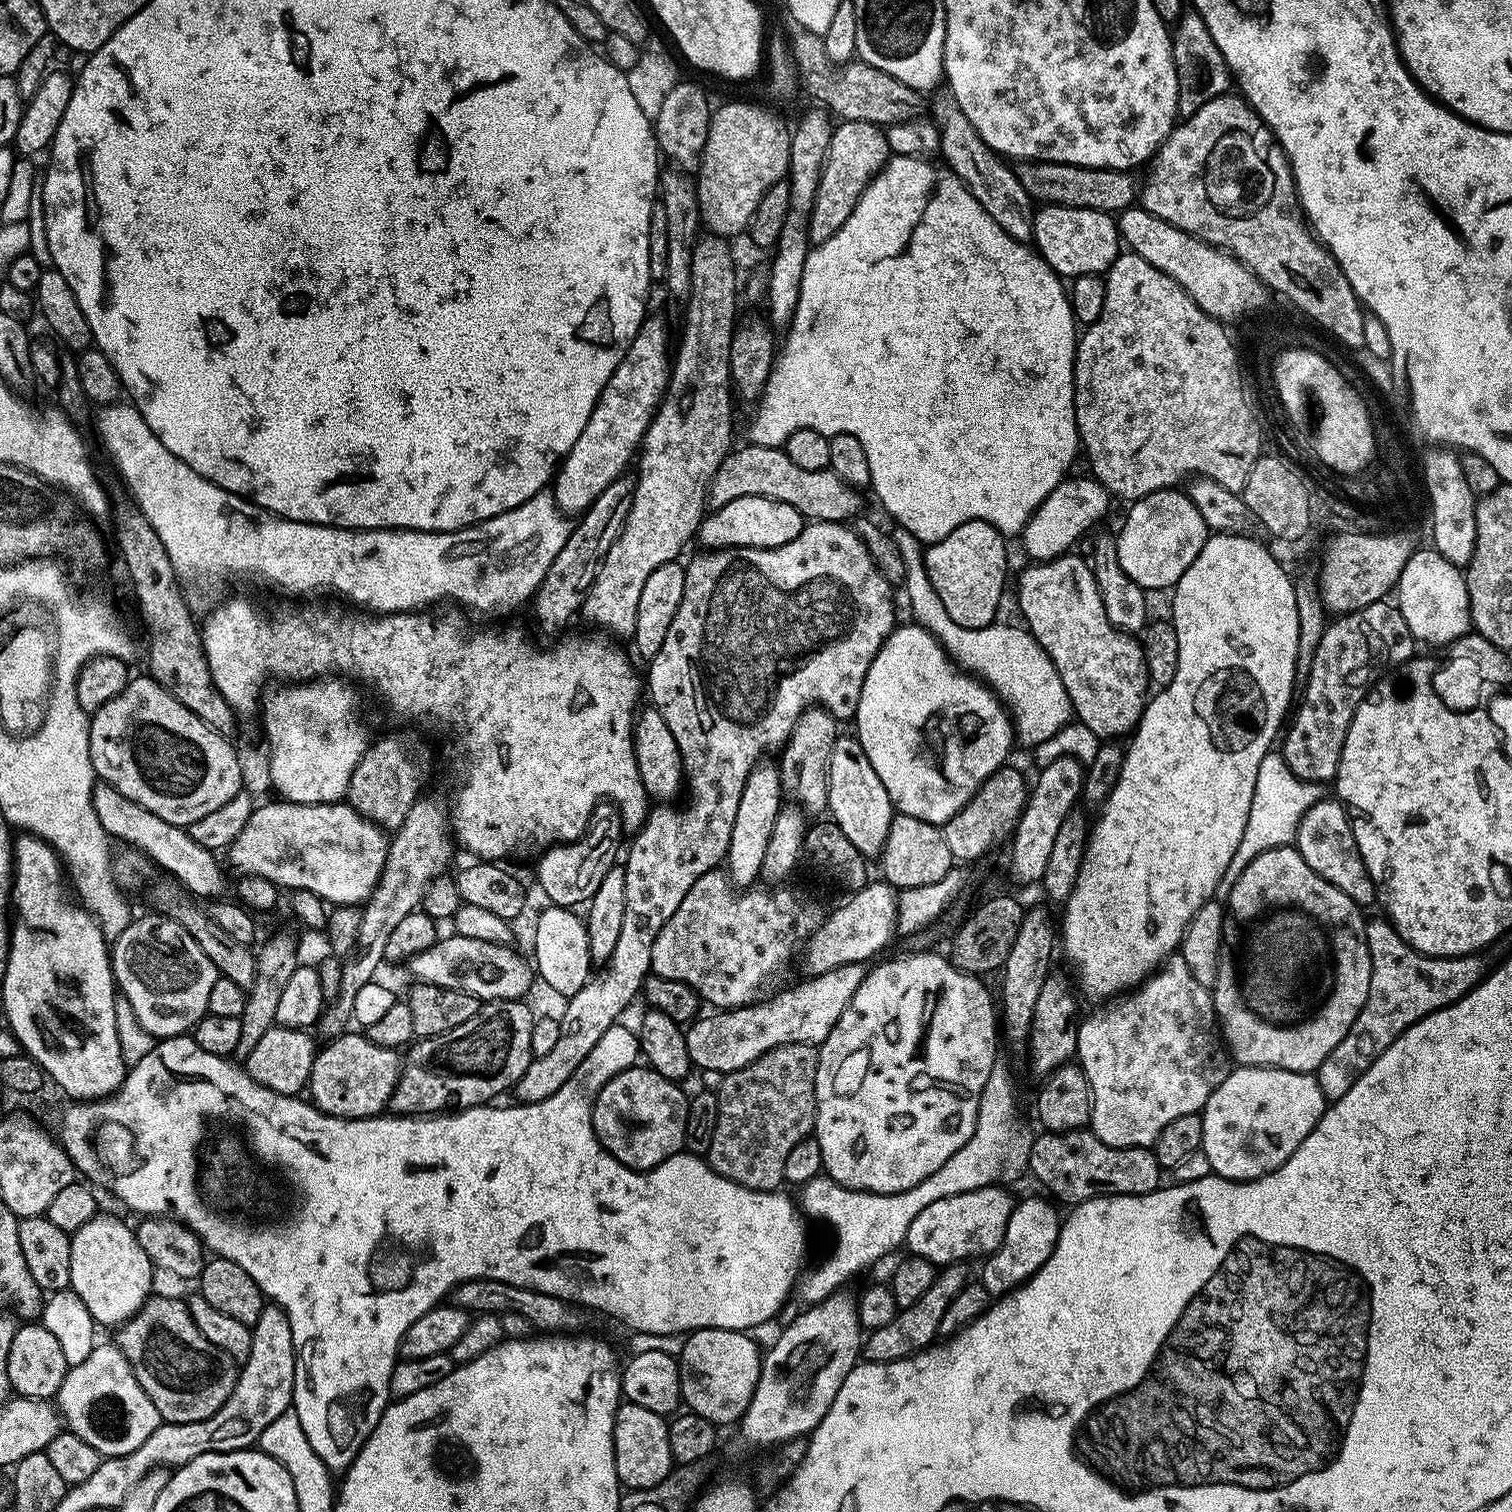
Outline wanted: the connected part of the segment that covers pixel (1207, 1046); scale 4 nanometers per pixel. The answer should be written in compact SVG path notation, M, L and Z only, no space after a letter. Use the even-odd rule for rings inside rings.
M1179 954L1169 956L1164 961L1162 967L1153 972L1143 984L1139 985L1135 990L1121 995L1119 999L1112 1003L1109 1003L1107 1006L1097 1007L1100 1009L1093 1016L1086 1017L1085 1020L1083 1017L1076 1029L1076 1056L1078 1057L1080 1069L1084 1072L1084 1077L1088 1079L1088 1085L1092 1091L1090 1131L1102 1142L1106 1142L1106 1146L1152 1148L1156 1143L1158 1134L1162 1134L1162 1130L1166 1130L1166 1126L1170 1126L1170 1122L1174 1122L1174 1118L1182 1118L1182 1114L1197 1114L1206 1106L1210 1094L1214 1094L1214 1090L1218 1090L1220 1083L1228 1077L1230 1053L1218 1027L1216 1011L1212 1005L1211 991L1200 985L1198 978L1194 978L1194 974L1190 974L1186 962Z

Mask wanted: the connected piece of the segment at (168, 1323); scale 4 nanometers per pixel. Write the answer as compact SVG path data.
M149 1295L144 1305L125 1324L119 1325L120 1333L114 1337L114 1343L130 1362L134 1378L138 1378L142 1390L154 1402L161 1421L202 1422L230 1398L238 1375L237 1361L218 1350L198 1330L183 1299L156 1295Z

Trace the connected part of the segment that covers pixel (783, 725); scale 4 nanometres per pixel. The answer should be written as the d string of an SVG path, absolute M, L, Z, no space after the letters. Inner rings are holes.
M835 520L805 523L804 529L798 534L798 538L794 538L794 542L786 542L777 548L714 548L701 553L701 556L694 557L690 562L687 561L684 569L686 586L682 594L682 606L678 606L678 614L674 614L674 622L670 622L670 630L666 634L666 642L662 642L662 650L658 650L658 654L647 665L648 676L646 672L646 692L647 695L648 692L652 695L651 707L656 708L658 714L662 714L662 718L666 718L666 726L670 726L670 734L674 734L674 742L678 742L680 756L684 759L686 796L688 792L692 805L689 808L672 808L676 806L664 802L656 806L660 808L653 807L645 818L644 825L640 827L640 831L631 837L632 845L628 848L628 861L623 861L622 864L626 874L626 910L622 917L622 930L618 942L614 945L614 954L610 954L606 967L597 971L588 983L582 986L582 990L578 990L578 994L567 997L565 1004L568 1005L564 1008L564 1016L559 1017L558 1043L552 1047L550 1054L533 1058L526 1074L522 1074L522 1078L514 1085L515 1099L521 1104L542 1102L555 1094L562 1086L562 1082L566 1082L566 1078L570 1078L570 1074L574 1074L574 1070L582 1066L582 1058L586 1058L586 1054L594 1050L598 1038L602 1038L602 1034L606 1034L606 1030L610 1030L610 1026L623 1017L620 1015L627 1010L628 1003L635 996L641 995L644 978L652 972L652 947L662 926L666 926L666 922L674 918L678 906L682 906L682 898L690 894L690 886L694 886L694 882L698 882L702 874L719 869L728 855L730 830L734 830L734 817L738 815L738 801L742 799L742 786L746 786L746 778L750 778L754 766L761 763L762 758L767 757L764 756L767 752L775 753L783 749L790 738L792 728L807 708L819 706L836 717L837 721L851 721L858 710L858 698L862 694L862 682L866 682L866 670L870 670L870 662L874 662L878 650L898 624L896 604L892 601L893 585L889 584L874 566L860 536L847 523Z

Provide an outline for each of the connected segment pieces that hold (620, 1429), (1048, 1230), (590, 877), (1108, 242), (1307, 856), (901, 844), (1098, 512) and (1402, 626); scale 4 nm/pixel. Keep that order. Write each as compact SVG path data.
M621 1403L616 1411L612 1441L614 1442L616 1473L625 1489L657 1486L672 1472L674 1461L670 1454L668 1425L669 1421L665 1417L654 1414L654 1410L646 1410L646 1406Z
M1028 1196L1021 1204L1019 1201L1013 1207L999 1250L983 1261L982 1274L978 1276L980 1283L991 1297L998 1298L1019 1288L1053 1253L1054 1246L1058 1242L1062 1216L1061 1213L1056 1213L1057 1205L1051 1199L1048 1200L1043 1200L1040 1196Z
M601 802L592 811L588 829L580 839L555 845L537 859L541 860L536 864L536 880L555 907L575 909L576 904L587 905L598 890L602 878L617 863L616 847L620 844L620 832L622 821L616 805Z
M1046 204L1035 209L1032 217L1032 240L1035 251L1040 253L1061 278L1107 273L1108 267L1122 251L1120 229L1109 213L1057 204Z
M1320 799L1306 810L1297 828L1294 847L1302 854L1306 866L1310 866L1310 870L1314 870L1314 874L1318 874L1322 878L1326 878L1326 882L1338 886L1338 890L1342 890L1342 894L1349 896L1354 903L1361 906L1372 903L1375 905L1378 900L1376 884L1370 878L1360 857L1348 810L1339 799L1331 799Z
M899 814L892 817L890 834L886 834L886 846L879 854L878 863L880 872L884 875L881 877L897 890L910 886L930 886L930 882L946 878L946 874L954 868L943 827Z
M1066 478L1054 488L1028 519L1021 532L1020 542L1031 561L1040 563L1065 555L1069 548L1084 532L1102 519L1112 502L1111 495L1094 478Z
M1381 602L1378 604L1371 604L1366 606L1362 610L1357 612L1349 612L1347 614L1341 615L1339 618L1333 619L1336 620L1325 627L1322 638L1320 639L1320 648L1314 650L1314 658L1310 662L1310 674L1308 675L1308 681L1303 684L1302 692L1304 692L1304 697L1300 700L1300 709L1295 712L1291 717L1290 723L1287 725L1286 731L1283 733L1284 736L1284 748L1282 747L1282 755L1285 760L1286 766L1290 768L1294 775L1298 779L1309 780L1312 783L1327 785L1329 782L1335 781L1336 771L1338 770L1338 762L1342 758L1342 746L1346 742L1346 734L1350 730L1350 722L1354 718L1354 714L1358 710L1358 706L1361 702L1368 696L1368 691L1372 689L1373 682L1381 679L1385 674L1391 673L1393 670L1400 667L1401 664L1407 664L1409 660L1413 659L1414 653L1417 651L1415 648L1418 648L1417 641L1413 640L1412 635L1410 634L1410 626L1406 626L1406 618L1402 618L1399 607L1393 606L1391 603Z

